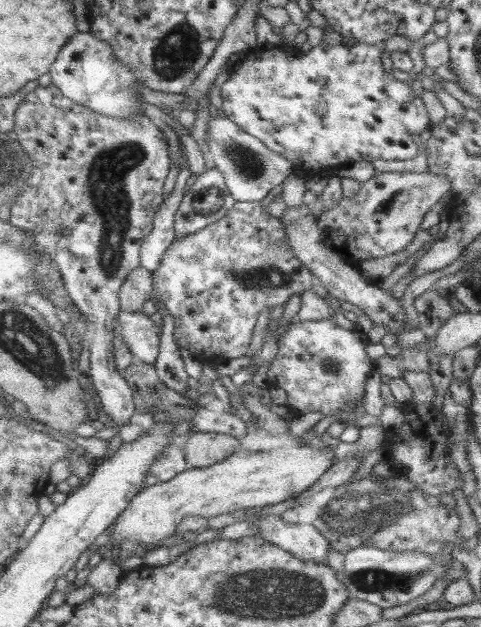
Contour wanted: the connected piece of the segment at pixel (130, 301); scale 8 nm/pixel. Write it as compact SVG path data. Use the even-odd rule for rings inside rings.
M144 266L136 268L124 282L120 292L121 305L126 312L142 312L144 303L150 300L155 290L153 272Z

